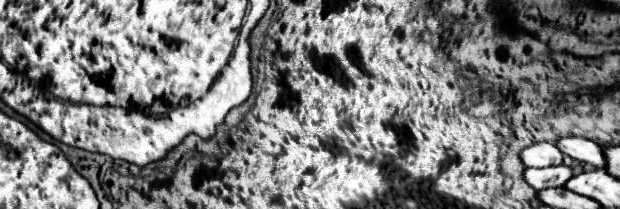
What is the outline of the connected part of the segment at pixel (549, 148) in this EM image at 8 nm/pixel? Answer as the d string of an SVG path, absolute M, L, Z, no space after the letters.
M538 142L538 144L524 148L520 158L526 166L534 166L534 168L562 164L562 152L554 144L548 144L548 142Z

